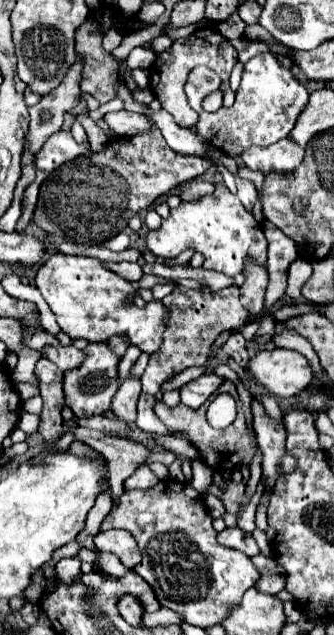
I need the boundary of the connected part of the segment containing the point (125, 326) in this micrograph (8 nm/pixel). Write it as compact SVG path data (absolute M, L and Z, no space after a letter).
M55 253L37 271L35 285L55 313L57 325L71 339L81 337L87 341L107 341L115 333L127 333L131 343L149 355L161 345L161 335L165 331L163 319L167 317L165 305L161 301L151 301L143 307L133 303L127 305L125 297L127 293L133 293L131 283L107 271L99 259Z

